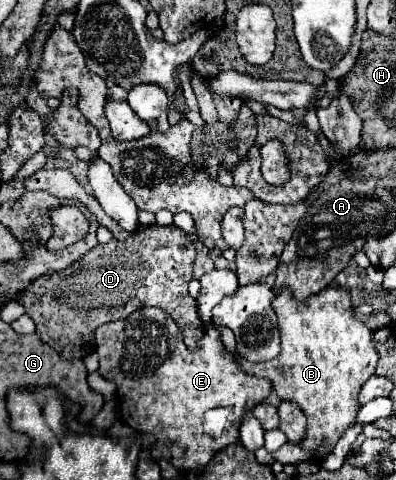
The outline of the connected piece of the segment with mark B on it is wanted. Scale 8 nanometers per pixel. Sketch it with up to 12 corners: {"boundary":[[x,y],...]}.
{"boundary":[[275,296],[281,352],[241,370],[307,416],[299,446],[323,462],[357,420],[375,374],[373,334],[351,296]]}

